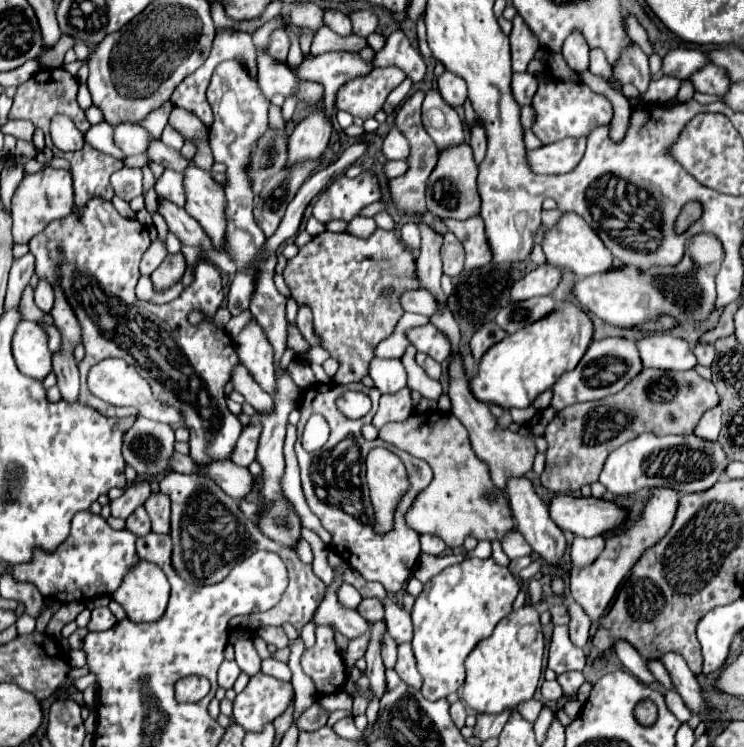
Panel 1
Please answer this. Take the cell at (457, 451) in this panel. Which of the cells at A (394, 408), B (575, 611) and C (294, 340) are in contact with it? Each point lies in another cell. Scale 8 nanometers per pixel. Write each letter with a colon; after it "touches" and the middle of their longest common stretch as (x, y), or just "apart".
A: touches (396, 421)
B: apart
C: apart

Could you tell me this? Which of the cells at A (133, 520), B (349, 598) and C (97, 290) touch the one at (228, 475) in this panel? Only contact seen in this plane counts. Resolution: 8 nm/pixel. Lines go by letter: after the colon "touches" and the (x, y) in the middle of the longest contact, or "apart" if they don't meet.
A: apart
B: apart
C: touches (216, 462)

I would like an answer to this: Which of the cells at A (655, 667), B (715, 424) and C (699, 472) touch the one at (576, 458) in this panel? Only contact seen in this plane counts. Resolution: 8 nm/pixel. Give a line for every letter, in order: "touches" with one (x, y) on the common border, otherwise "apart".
A: apart
B: touches (702, 415)
C: touches (636, 437)

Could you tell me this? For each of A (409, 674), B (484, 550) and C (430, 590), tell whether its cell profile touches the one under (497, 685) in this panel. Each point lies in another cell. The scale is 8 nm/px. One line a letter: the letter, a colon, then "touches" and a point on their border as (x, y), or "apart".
A: apart
B: apart
C: touches (476, 647)

